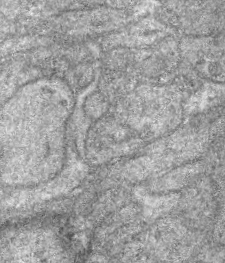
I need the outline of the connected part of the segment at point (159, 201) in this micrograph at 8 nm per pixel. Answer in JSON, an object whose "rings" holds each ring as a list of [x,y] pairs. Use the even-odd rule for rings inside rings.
{"rings":[[[146,183],[131,186],[131,201],[139,205],[139,219],[148,226],[161,217],[177,213],[180,198],[180,191],[152,193]]]}

